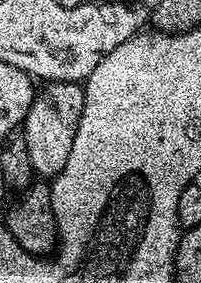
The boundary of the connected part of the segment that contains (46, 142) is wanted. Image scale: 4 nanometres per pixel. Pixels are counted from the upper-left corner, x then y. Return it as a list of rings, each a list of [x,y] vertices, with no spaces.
[[[51,82],[43,87],[35,93],[34,103],[26,113],[24,137],[35,175],[53,180],[72,153],[72,140],[76,140],[76,128],[84,112],[84,89],[77,82]]]

